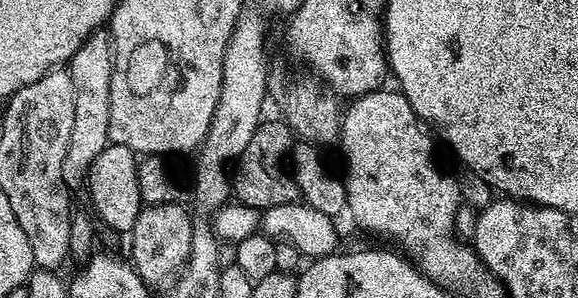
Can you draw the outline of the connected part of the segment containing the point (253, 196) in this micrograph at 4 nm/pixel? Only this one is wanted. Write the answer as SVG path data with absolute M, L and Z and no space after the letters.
M261 121L250 144L246 144L239 158L235 159L234 169L230 174L230 190L235 201L261 212L274 208L278 204L290 204L297 201L300 198L300 190L286 165L293 145L292 127L287 122Z

